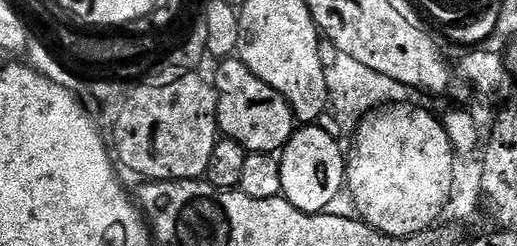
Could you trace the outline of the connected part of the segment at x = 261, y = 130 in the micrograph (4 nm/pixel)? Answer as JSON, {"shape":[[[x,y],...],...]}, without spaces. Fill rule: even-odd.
{"shape":[[[239,57],[223,59],[217,66],[220,67],[216,70],[214,85],[219,129],[251,153],[275,155],[283,151],[284,145],[291,140],[298,126],[292,106],[278,91],[254,76],[254,72],[250,72],[250,68],[246,68]]]}

